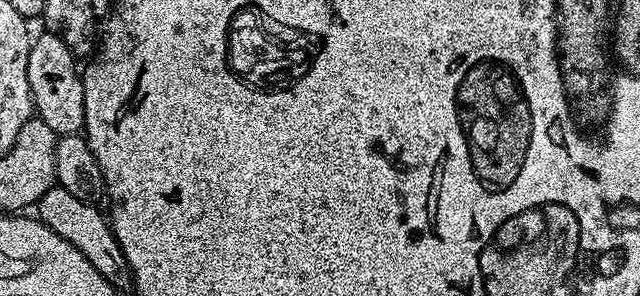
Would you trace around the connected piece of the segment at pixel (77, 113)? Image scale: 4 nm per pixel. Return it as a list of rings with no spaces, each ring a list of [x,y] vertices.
[[[48,32],[34,37],[29,43],[27,56],[27,84],[31,88],[33,108],[36,117],[47,124],[47,128],[58,136],[62,134],[81,134],[85,128],[85,109],[83,108],[82,71],[77,70],[78,59],[59,40],[59,36]]]

